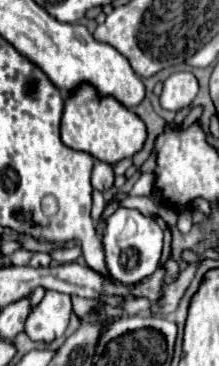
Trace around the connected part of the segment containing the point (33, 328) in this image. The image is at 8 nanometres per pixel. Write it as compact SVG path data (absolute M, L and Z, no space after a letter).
M48 290L42 302L30 308L30 314L24 322L24 332L36 342L52 342L64 334L70 314L70 296Z

